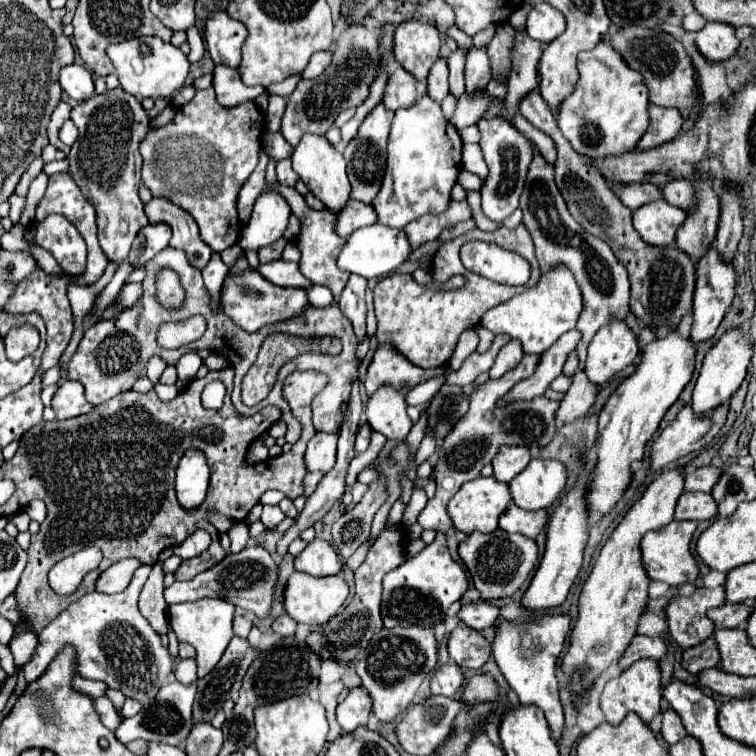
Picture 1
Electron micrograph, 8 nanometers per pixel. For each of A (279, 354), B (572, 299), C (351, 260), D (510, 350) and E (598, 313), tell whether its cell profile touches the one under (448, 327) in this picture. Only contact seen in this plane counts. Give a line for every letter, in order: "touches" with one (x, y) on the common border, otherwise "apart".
A: apart
B: touches (509, 299)
C: touches (389, 274)
D: apart
E: touches (532, 240)

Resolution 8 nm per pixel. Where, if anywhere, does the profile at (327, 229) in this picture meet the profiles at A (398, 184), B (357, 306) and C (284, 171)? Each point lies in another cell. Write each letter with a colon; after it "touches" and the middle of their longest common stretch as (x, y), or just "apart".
A: apart
B: touches (344, 286)
C: touches (286, 184)

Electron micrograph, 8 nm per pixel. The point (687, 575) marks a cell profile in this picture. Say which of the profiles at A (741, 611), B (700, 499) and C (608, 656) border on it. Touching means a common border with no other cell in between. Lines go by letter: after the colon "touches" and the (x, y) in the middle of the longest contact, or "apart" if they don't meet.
A: apart
B: touches (686, 520)
C: touches (641, 549)

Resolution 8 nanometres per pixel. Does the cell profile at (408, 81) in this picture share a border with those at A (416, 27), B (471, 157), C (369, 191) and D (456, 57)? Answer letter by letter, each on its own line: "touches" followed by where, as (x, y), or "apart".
A: touches (412, 74)
B: apart
C: touches (387, 107)
D: apart

